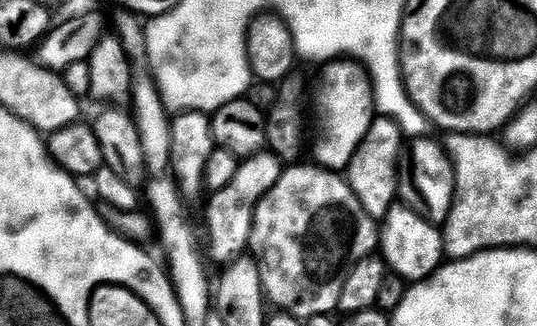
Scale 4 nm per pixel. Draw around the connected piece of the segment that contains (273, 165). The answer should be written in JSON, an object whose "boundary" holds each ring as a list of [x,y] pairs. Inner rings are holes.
{"boundary":[[[269,151],[260,153],[242,160],[237,166],[232,183],[208,198],[210,201],[209,210],[205,213],[205,225],[209,228],[207,253],[210,258],[213,256],[217,261],[232,263],[249,249],[257,205],[275,187],[275,183],[279,183],[282,172],[283,162],[280,157]]]}

